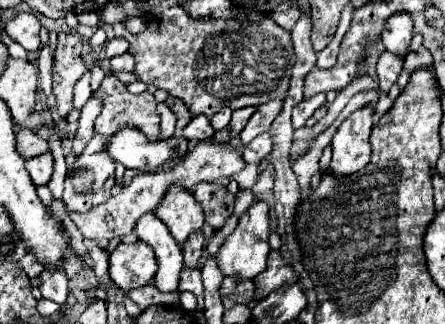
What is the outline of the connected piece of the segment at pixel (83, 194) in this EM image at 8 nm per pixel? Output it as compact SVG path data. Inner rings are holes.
M94 135L90 139L90 143L86 145L86 149L78 155L78 159L74 163L74 171L72 171L72 175L66 177L66 185L64 185L62 201L66 203L68 211L86 213L94 205L104 203L112 195L110 191L116 185L116 177L114 177L116 161L106 153L106 145L108 145L108 137L106 135Z

